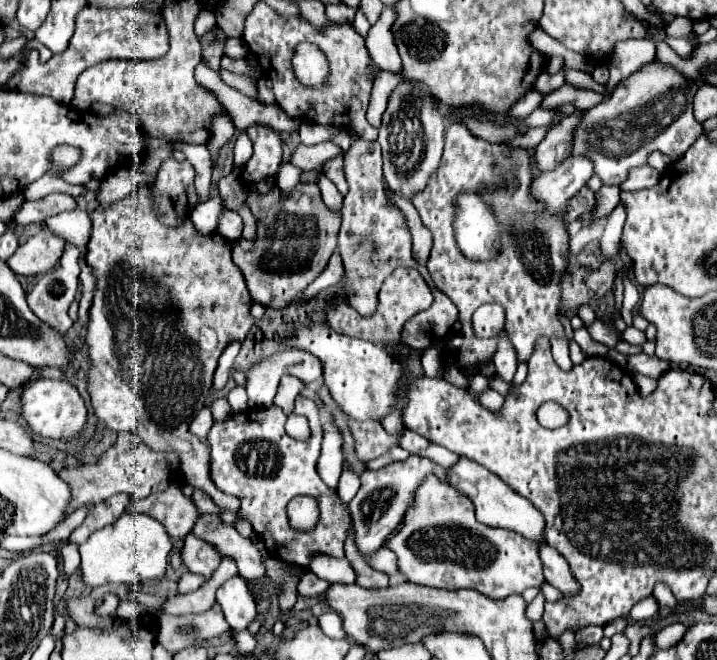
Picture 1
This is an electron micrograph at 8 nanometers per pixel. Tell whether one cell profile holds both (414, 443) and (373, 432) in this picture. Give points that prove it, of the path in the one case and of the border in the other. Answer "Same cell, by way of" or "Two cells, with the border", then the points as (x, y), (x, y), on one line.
Two cells, with the border (399, 445), (403, 431)

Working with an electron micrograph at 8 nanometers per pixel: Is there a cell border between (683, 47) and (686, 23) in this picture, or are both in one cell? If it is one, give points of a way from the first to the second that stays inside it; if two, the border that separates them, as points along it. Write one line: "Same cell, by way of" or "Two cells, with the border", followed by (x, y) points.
Two cells, with the border (664, 36), (671, 37), (671, 39), (687, 38)

